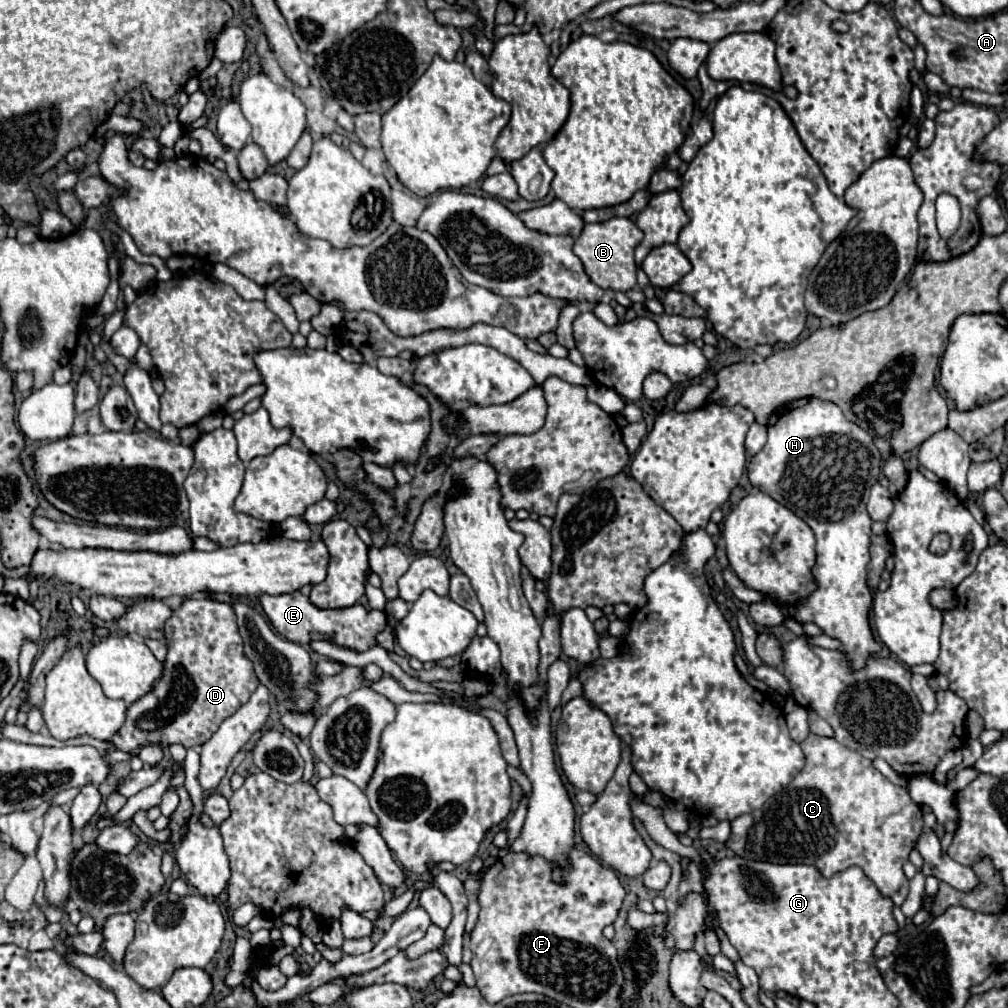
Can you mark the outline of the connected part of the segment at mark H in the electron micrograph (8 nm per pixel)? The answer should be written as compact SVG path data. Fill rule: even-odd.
M817 397L797 399L779 407L767 423L767 433L767 445L749 461L749 481L755 489L771 495L775 501L801 517L817 537L817 561L811 569L817 589L809 597L795 601L795 619L799 623L815 623L823 629L823 633L839 639L845 647L847 659L855 669L861 669L867 657L881 649L869 629L869 607L873 597L865 583L869 563L869 537L873 525L873 519L867 513L867 499L881 473L881 453L875 447L871 433L847 421L843 411L835 403Z

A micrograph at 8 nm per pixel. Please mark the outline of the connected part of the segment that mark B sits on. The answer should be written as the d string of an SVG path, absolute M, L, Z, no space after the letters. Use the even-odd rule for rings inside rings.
M613 217L603 223L589 223L575 239L573 253L583 261L585 273L603 289L629 291L637 285L637 265L633 259L635 247L641 243L643 231L627 217Z

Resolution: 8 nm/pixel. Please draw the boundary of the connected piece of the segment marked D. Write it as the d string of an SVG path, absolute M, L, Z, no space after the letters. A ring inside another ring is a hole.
M187 597L185 603L173 611L171 619L165 623L167 659L165 671L151 693L135 701L127 709L127 719L123 727L109 739L119 751L131 751L143 743L181 743L183 747L203 745L219 725L231 717L241 705L245 705L251 693L259 687L251 661L243 653L243 639L237 631L237 617L229 603L221 603L209 597Z

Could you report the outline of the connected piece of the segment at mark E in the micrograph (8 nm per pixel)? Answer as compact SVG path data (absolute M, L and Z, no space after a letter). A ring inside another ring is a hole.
M301 591L287 593L287 595L261 595L261 607L263 607L265 615L269 617L271 625L277 629L277 633L299 645L305 645L305 643L321 637L323 641L329 641L339 647L361 653L361 651L367 651L367 649L379 645L377 633L381 633L387 625L385 611L367 609L361 603L355 603L355 605L349 605L343 609L321 609L321 607L313 605L309 601L309 597L305 597Z

